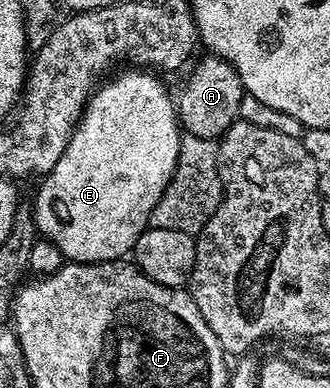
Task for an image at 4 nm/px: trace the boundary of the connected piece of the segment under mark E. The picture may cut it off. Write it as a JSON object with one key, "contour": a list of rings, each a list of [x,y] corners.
{"contour":[[[131,67],[126,70],[128,73],[114,74],[115,81],[108,85],[100,84],[91,94],[91,100],[87,102],[87,107],[83,111],[83,119],[80,121],[75,134],[69,139],[69,147],[65,147],[65,155],[57,159],[57,167],[42,178],[39,194],[33,200],[33,212],[35,215],[35,228],[46,240],[51,241],[57,247],[61,247],[61,255],[71,263],[98,263],[100,261],[118,261],[126,258],[132,252],[137,243],[137,239],[146,229],[149,228],[151,212],[153,207],[161,199],[167,184],[171,182],[171,176],[175,173],[177,159],[179,158],[179,143],[181,140],[181,126],[176,102],[173,97],[167,94],[167,89],[158,81],[156,74],[151,71],[140,71]]]}

